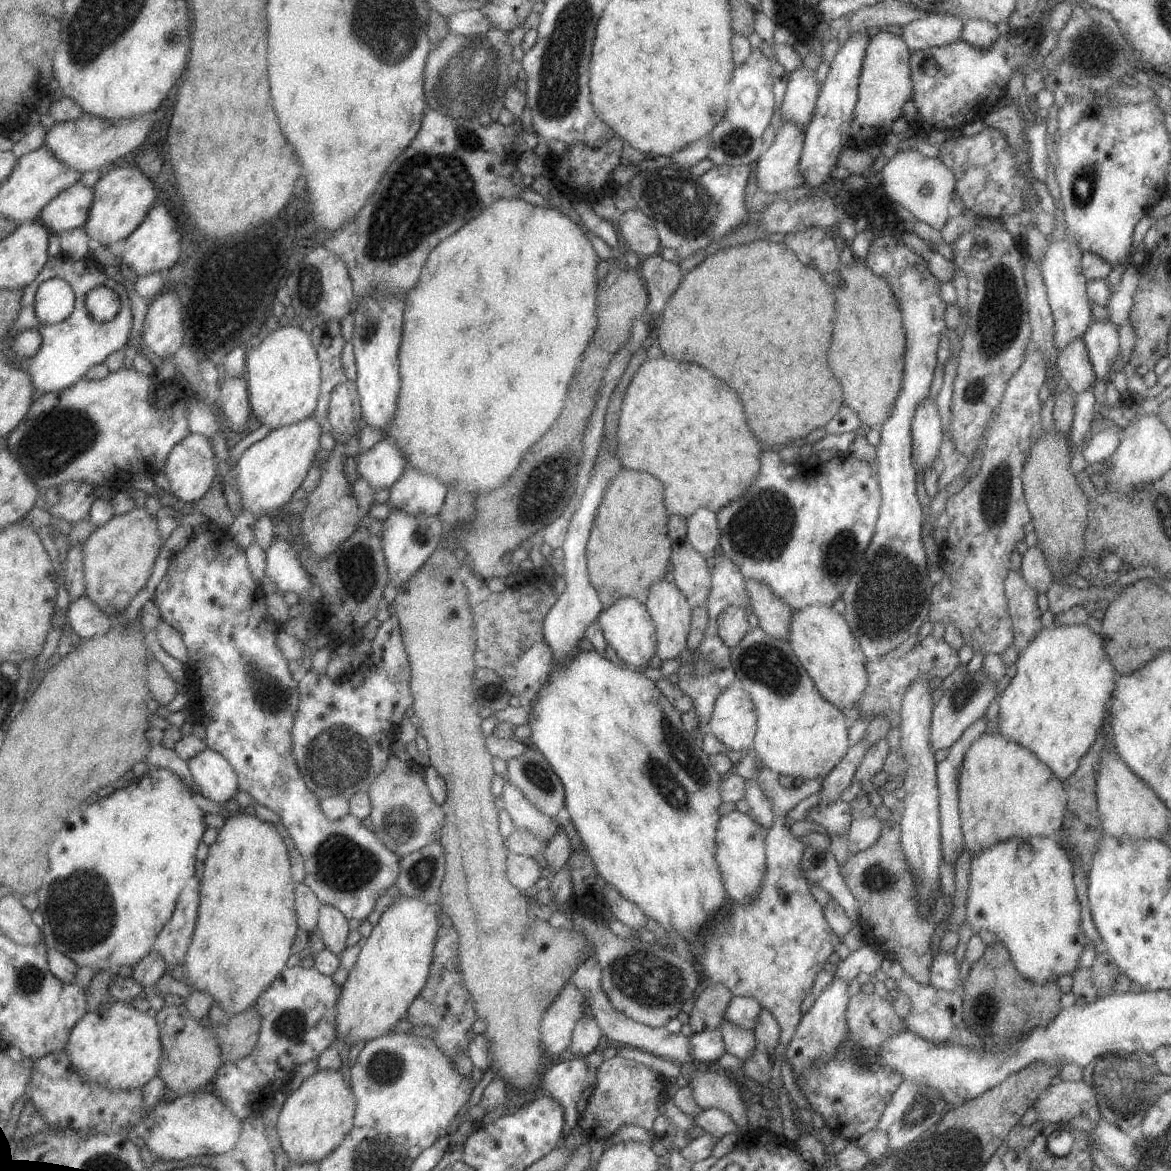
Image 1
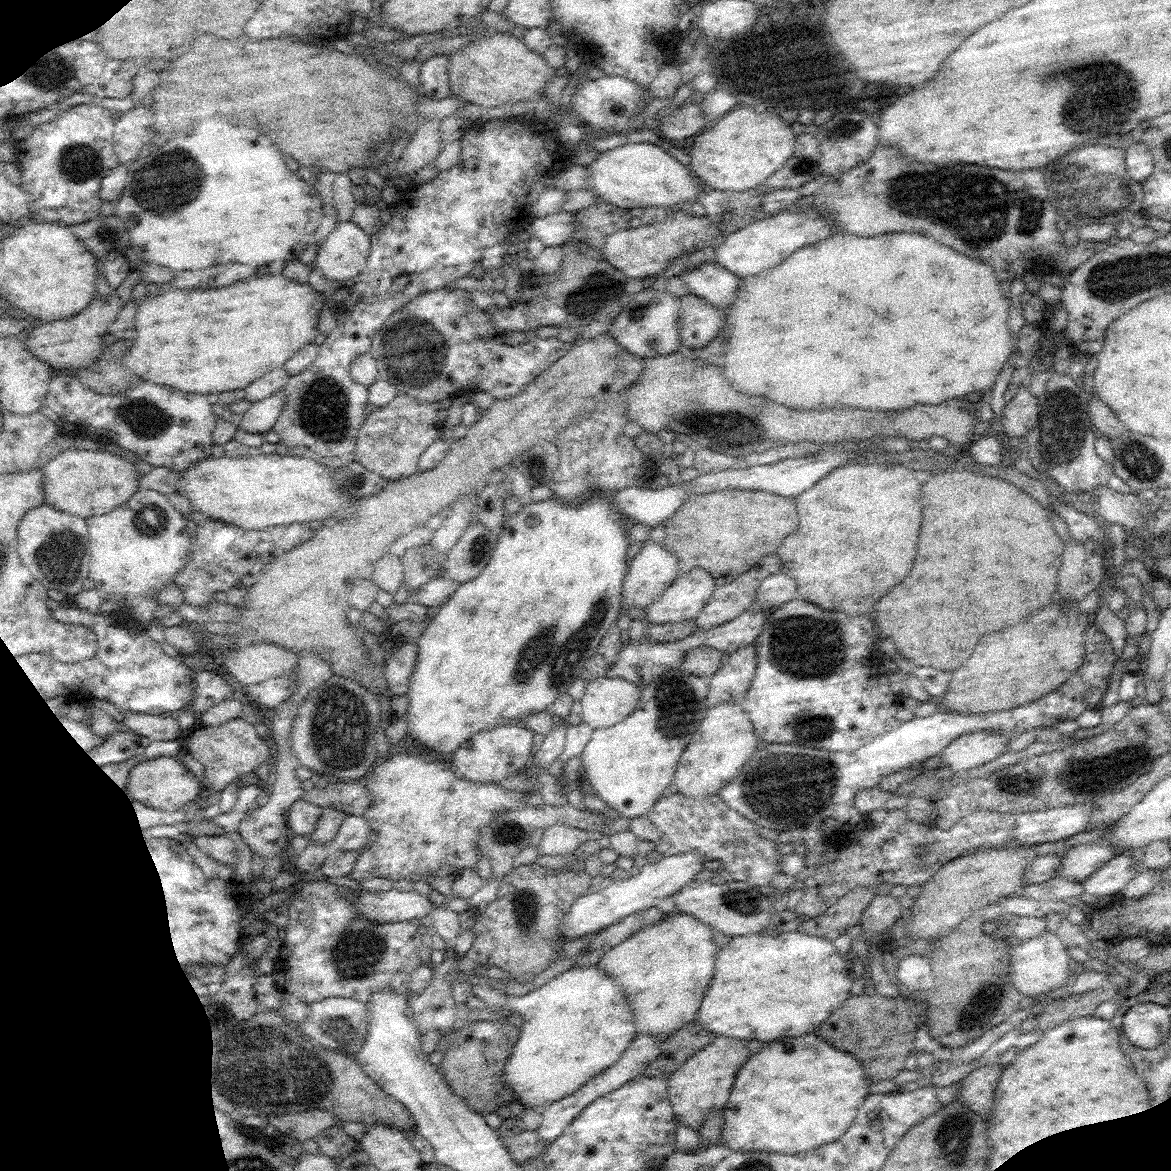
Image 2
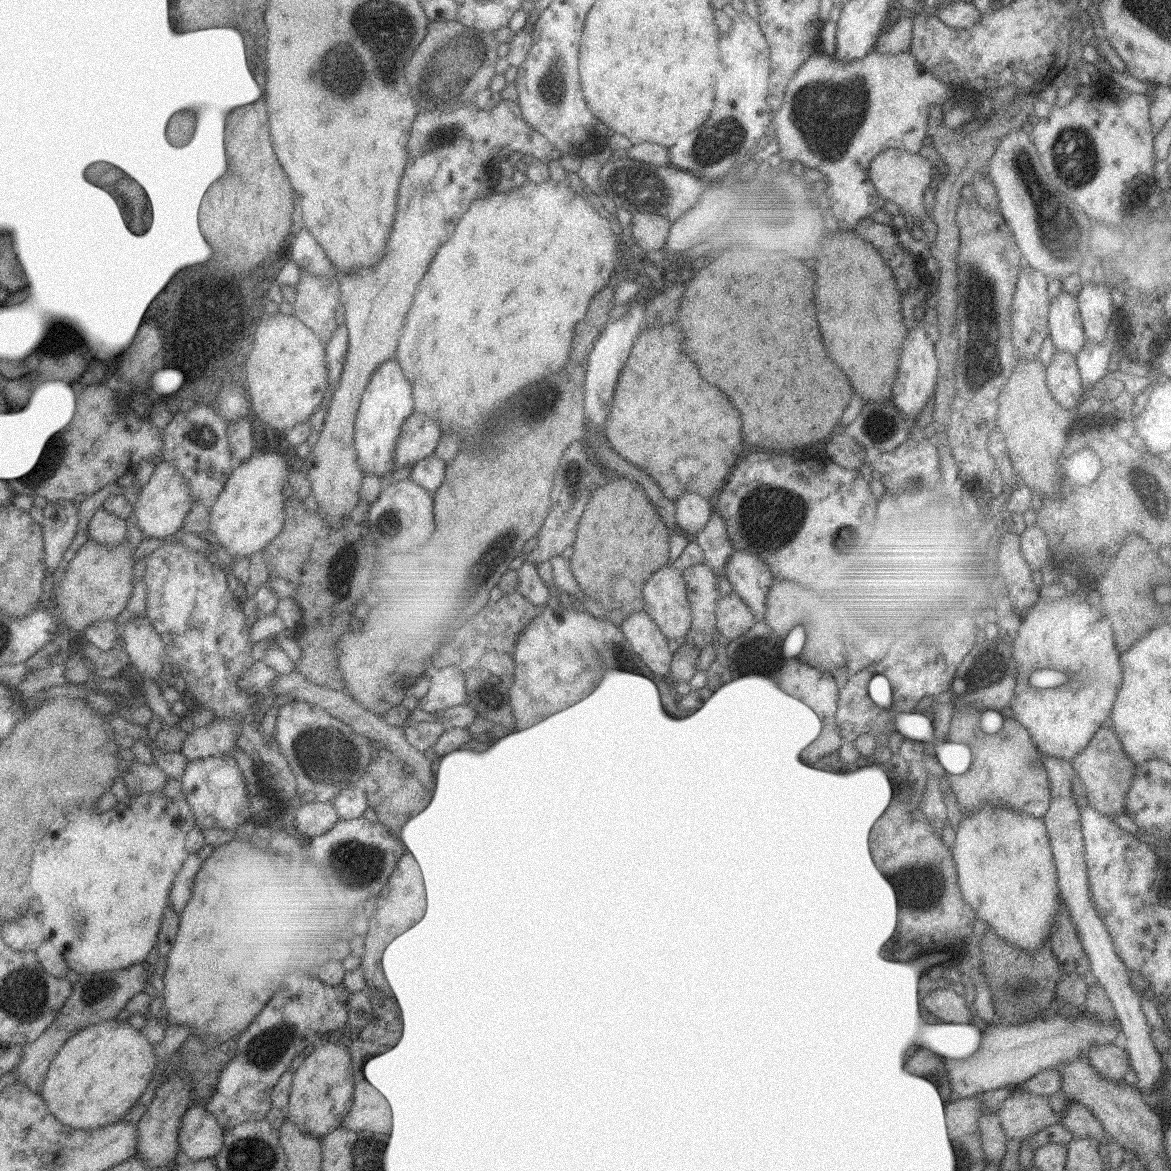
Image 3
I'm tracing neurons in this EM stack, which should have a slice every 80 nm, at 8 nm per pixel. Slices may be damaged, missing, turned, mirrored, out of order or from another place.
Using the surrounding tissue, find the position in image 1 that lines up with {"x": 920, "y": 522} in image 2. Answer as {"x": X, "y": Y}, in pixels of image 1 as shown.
{"x": 697, "y": 365}

